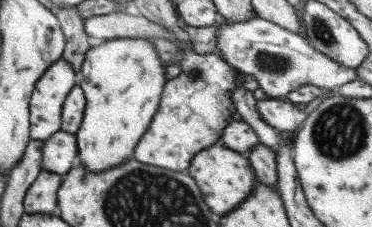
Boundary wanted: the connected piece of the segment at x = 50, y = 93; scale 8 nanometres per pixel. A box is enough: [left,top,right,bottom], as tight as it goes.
[29,58,76,141]

